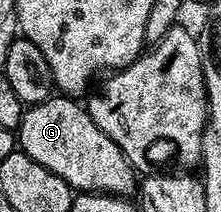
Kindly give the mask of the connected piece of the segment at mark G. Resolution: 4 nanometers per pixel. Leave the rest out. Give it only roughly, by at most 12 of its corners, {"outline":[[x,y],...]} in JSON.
{"outline":[[70,96],[22,111],[16,142],[75,192],[140,178]]}

